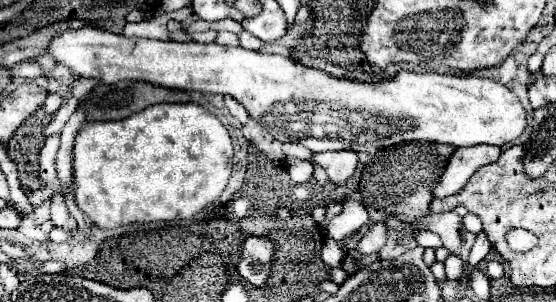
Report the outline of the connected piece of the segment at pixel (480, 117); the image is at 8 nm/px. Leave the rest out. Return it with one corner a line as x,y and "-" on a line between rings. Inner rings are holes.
96,26
68,30
64,34
54,36
48,54
52,54
58,60
58,64
68,66
84,78
96,78
102,84
116,84
120,80
148,80
152,84
164,84
164,88
232,96
246,108
246,112
254,120
258,120
272,136
276,136
276,140
298,142
312,152
376,152
386,146
412,140
442,142
452,144
456,148
476,144
504,146
514,142
524,132
528,116
518,96
504,84
490,78
456,74
418,74
412,70
398,70
394,78
382,82
358,82
350,78
336,78
318,68
302,66
292,58
246,50
242,46
232,48
220,44
146,40
136,36
126,38
122,34
112,34

